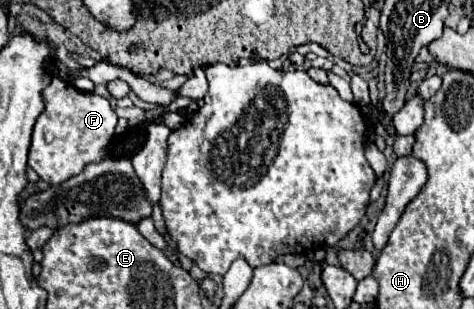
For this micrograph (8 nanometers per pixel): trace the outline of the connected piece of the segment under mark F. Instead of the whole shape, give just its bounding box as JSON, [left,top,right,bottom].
[28,77,118,185]

